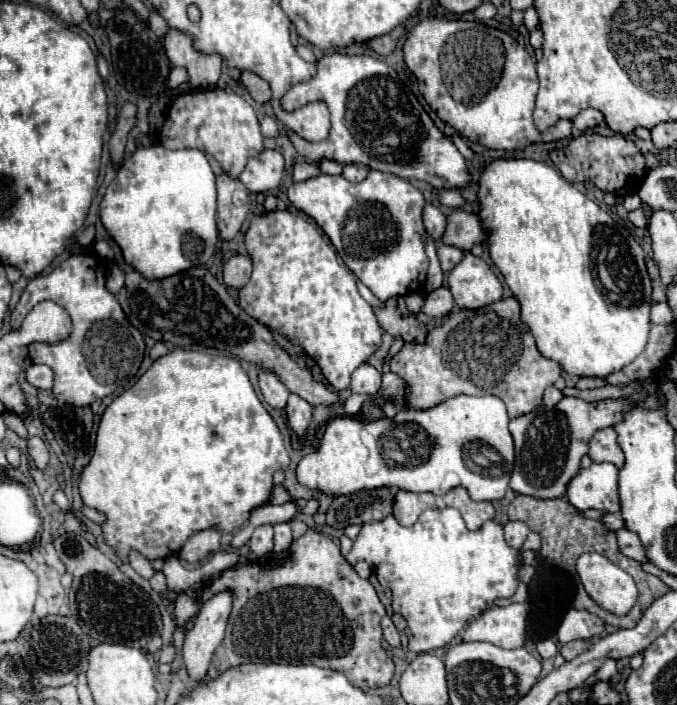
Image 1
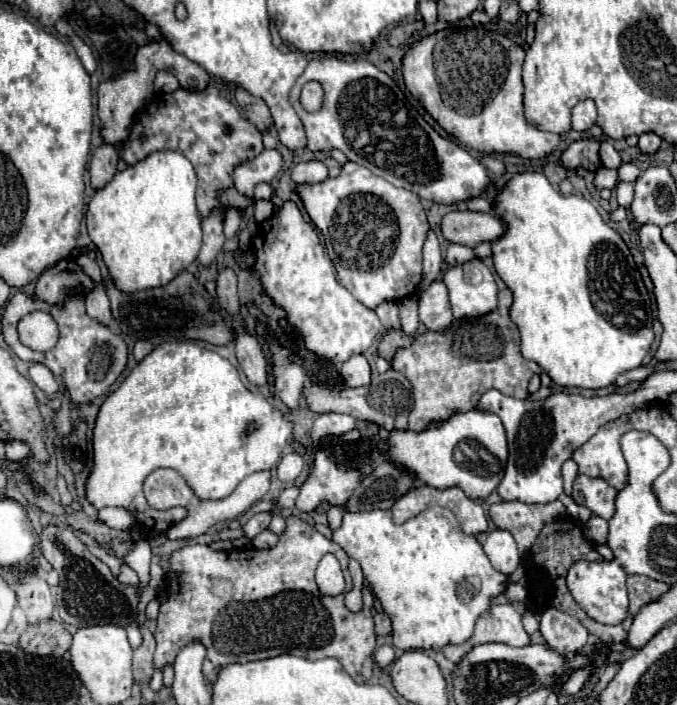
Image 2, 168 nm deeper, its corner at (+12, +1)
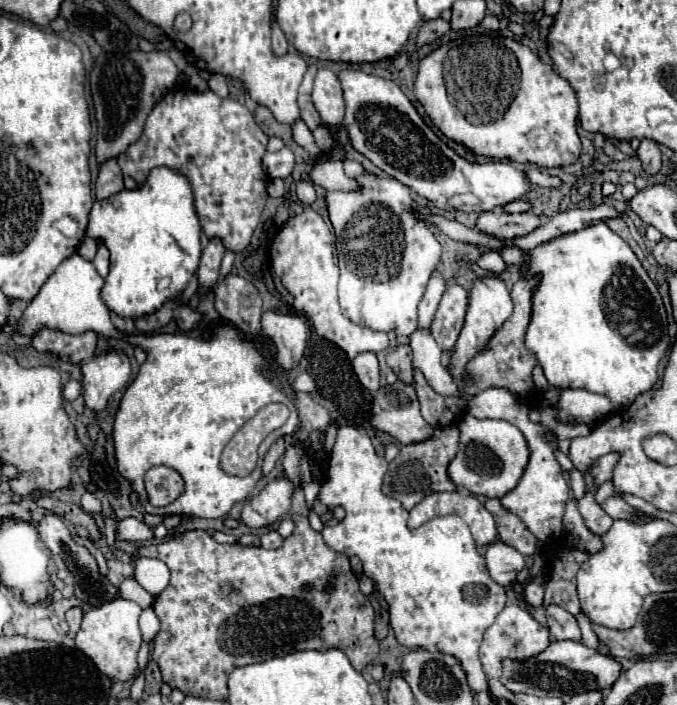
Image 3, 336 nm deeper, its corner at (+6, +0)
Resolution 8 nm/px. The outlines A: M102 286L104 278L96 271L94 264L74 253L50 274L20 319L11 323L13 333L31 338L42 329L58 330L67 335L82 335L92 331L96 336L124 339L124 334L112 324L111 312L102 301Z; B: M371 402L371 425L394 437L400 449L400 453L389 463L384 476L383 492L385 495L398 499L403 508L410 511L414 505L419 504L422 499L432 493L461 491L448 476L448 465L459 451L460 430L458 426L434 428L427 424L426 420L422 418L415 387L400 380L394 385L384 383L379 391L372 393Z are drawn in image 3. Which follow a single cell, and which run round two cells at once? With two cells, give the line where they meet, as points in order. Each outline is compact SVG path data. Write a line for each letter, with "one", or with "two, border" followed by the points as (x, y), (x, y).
A: one
B: two, border (436, 428), (433, 435), (426, 440), (399, 445)

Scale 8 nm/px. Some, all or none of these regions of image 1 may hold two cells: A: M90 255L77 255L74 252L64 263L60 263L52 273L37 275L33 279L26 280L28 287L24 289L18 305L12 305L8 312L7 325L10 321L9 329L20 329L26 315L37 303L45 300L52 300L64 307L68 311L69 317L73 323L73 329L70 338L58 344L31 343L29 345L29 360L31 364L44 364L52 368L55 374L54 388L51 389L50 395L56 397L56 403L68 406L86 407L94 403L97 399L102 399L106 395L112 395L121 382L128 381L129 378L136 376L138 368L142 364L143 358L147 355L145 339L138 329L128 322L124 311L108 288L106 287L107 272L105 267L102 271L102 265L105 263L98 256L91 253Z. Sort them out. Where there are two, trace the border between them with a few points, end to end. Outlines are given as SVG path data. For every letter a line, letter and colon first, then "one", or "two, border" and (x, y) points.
A: one

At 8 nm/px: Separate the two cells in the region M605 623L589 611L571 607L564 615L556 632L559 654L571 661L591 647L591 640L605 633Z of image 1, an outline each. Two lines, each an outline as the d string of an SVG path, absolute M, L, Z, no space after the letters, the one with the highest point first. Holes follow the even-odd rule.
M571 607L564 615L556 632L560 646L575 640L592 640L605 633L605 623L589 611Z
M591 640L570 641L570 643L559 647L559 654L562 655L566 661L571 661L572 658L586 651L588 647L591 647Z

